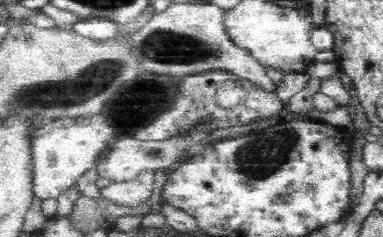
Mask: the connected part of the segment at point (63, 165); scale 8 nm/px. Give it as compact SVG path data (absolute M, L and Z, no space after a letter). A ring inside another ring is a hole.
M97 113L47 121L35 130L32 147L35 199L41 199L42 202L47 199L58 200L63 193L76 186L77 179L99 163L105 148L109 148L113 141L119 139L113 127L115 125L107 123L107 119Z

